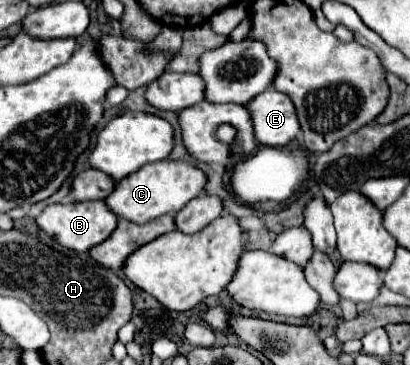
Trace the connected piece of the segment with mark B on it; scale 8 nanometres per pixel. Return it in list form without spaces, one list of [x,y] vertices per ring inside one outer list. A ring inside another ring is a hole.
[[[90,200],[90,202],[66,202],[66,204],[52,204],[48,206],[38,218],[38,226],[50,234],[58,244],[76,252],[88,252],[90,248],[102,244],[116,228],[118,218],[106,206],[104,200]]]

